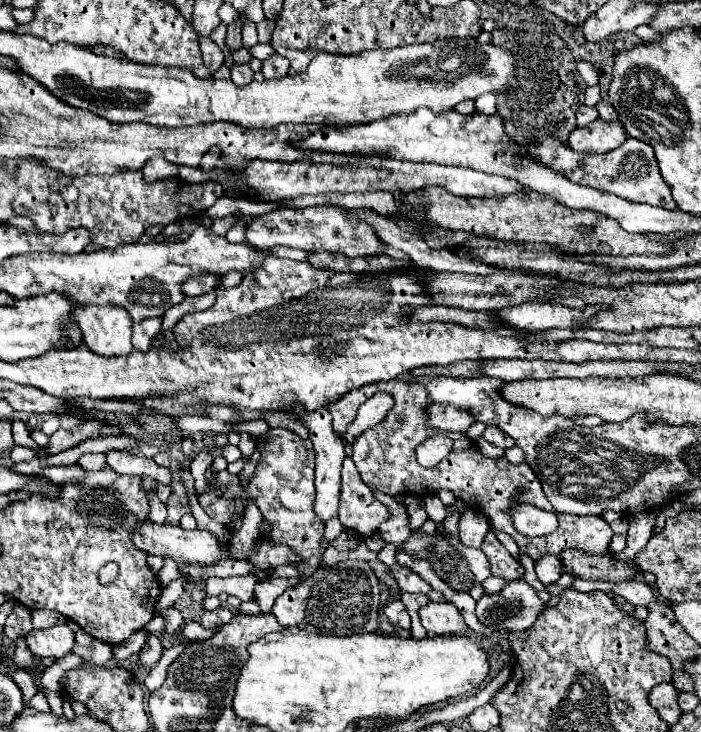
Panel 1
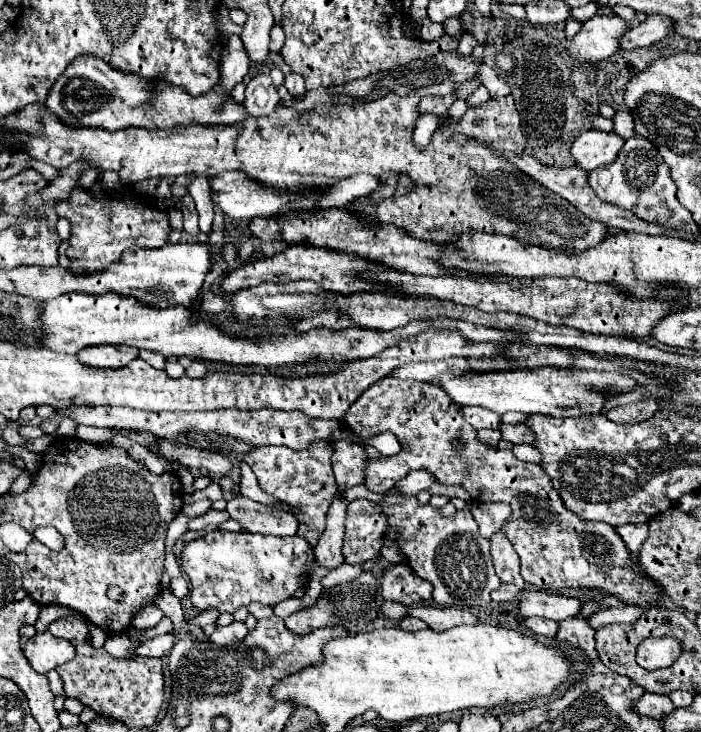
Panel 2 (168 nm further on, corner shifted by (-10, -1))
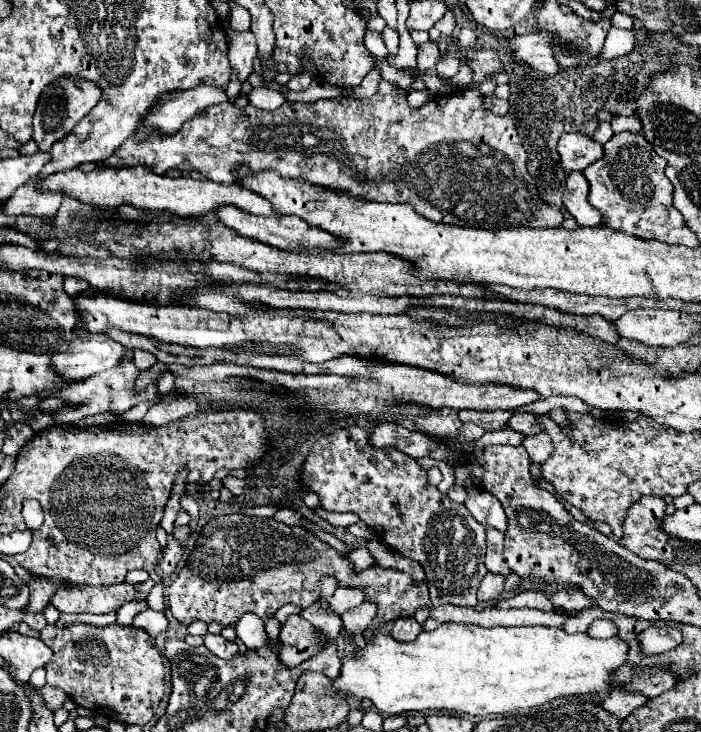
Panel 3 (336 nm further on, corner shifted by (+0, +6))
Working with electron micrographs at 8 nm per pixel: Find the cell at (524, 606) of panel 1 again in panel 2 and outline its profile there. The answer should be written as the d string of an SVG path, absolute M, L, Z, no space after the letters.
M529 587L521 593L521 603L519 603L519 615L521 617L547 617L553 621L563 621L567 617L573 617L581 611L581 601L573 597L563 597L563 595L551 595L543 593L537 587Z

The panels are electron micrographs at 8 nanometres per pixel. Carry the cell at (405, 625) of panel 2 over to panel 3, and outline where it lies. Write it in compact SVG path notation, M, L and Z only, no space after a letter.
M403 616L403 618L393 620L391 634L393 634L395 640L409 642L409 640L415 640L419 632L421 632L421 624L413 616Z

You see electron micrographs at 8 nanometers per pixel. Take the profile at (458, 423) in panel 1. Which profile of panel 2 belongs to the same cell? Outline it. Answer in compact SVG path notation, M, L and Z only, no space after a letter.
M463 407L465 419L479 431L479 429L499 429L501 417L493 411L487 411L483 407Z

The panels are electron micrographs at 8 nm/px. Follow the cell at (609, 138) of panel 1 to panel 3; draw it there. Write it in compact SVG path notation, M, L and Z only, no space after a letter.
M565 132L559 138L557 150L561 154L561 166L565 172L581 172L603 156L603 146L581 132Z

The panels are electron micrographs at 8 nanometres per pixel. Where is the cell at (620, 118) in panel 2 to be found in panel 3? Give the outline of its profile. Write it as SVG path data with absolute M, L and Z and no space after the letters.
M613 116L611 126L613 126L613 132L623 132L623 130L641 132L641 122L637 120L637 116Z

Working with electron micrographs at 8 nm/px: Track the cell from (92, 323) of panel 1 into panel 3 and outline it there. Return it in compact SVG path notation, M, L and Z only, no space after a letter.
M105 334L75 338L65 352L53 354L53 366L65 380L83 380L113 368L127 356L129 348Z

